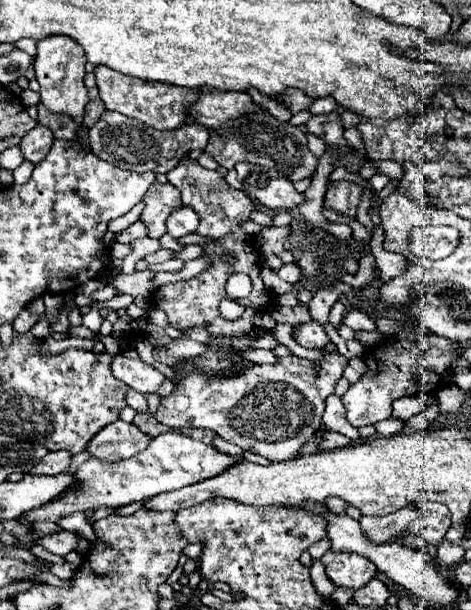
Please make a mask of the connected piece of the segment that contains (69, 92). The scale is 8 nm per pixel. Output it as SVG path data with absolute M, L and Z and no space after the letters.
M48 36L40 40L38 54L34 58L34 70L36 80L40 84L40 102L52 112L52 114L66 114L76 124L82 124L84 106L88 102L88 88L84 86L84 66L86 66L86 54L74 40L68 40L68 36Z

